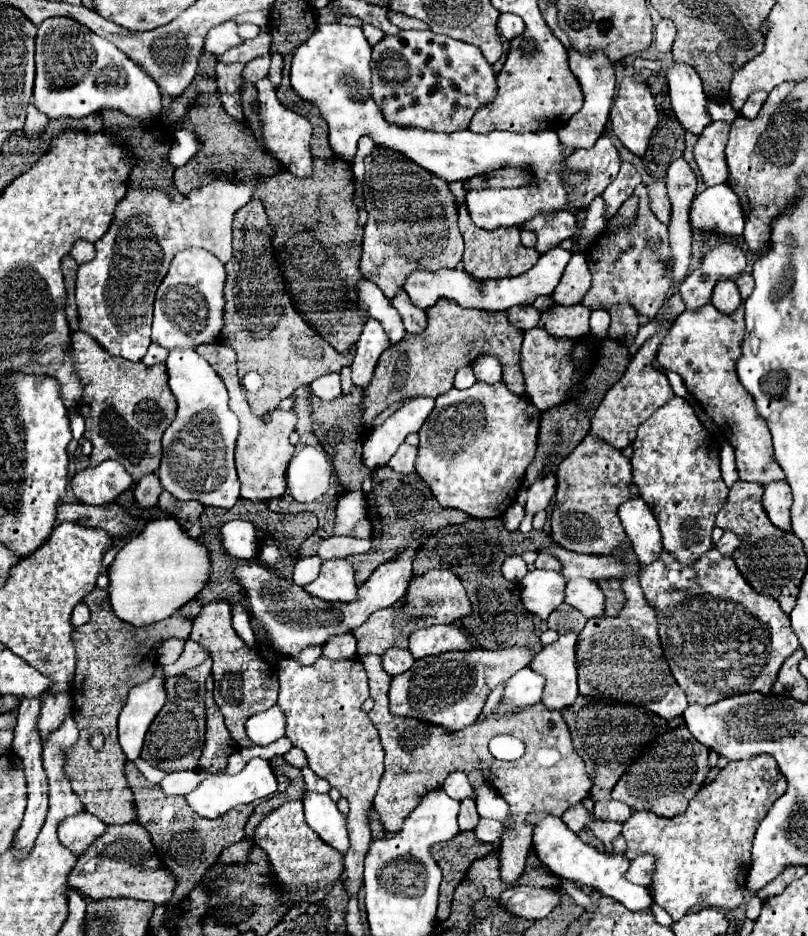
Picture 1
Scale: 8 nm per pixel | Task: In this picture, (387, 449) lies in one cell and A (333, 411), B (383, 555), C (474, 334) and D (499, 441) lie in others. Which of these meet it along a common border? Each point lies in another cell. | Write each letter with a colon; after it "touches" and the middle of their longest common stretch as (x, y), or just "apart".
A: touches (361, 453)
B: touches (379, 466)
C: touches (423, 396)
D: touches (427, 416)

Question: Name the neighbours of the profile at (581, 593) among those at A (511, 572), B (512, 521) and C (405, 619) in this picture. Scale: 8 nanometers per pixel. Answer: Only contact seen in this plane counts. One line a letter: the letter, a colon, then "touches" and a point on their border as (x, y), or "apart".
A: apart
B: apart
C: apart

